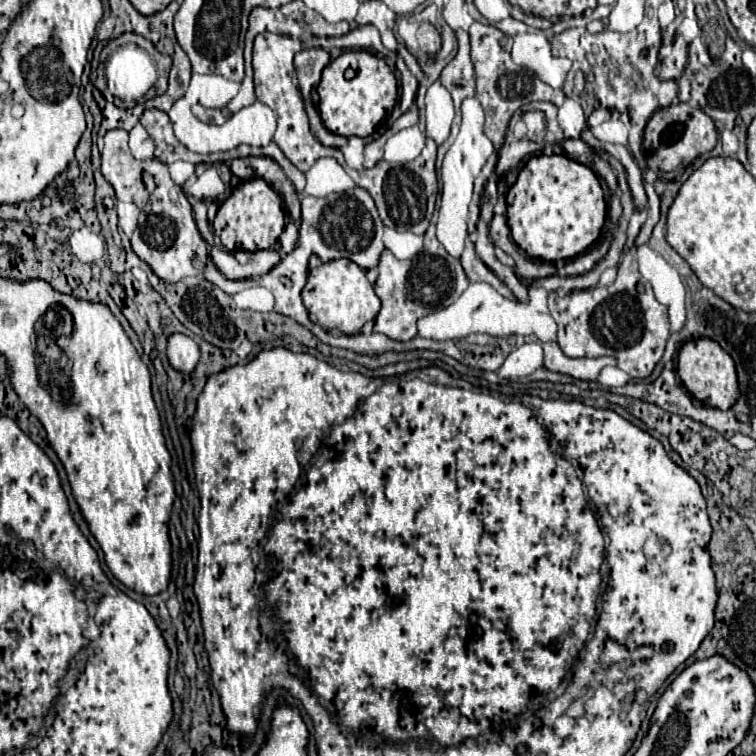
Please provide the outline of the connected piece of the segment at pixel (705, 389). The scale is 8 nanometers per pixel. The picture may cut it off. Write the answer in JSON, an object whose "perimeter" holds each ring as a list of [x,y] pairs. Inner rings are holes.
{"perimeter":[[[696,338],[696,340],[688,340],[682,344],[682,348],[678,350],[678,358],[676,358],[676,374],[680,376],[686,390],[696,400],[700,400],[708,406],[728,410],[738,400],[740,392],[738,392],[734,360],[730,358],[728,352],[724,352],[720,348],[718,342],[714,342],[710,338]]]}

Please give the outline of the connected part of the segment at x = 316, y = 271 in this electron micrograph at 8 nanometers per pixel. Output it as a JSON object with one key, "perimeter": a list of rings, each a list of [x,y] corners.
{"perimeter":[[[338,258],[332,262],[324,262],[318,268],[312,268],[308,274],[308,282],[302,290],[302,300],[310,316],[324,330],[338,330],[344,334],[358,334],[360,328],[368,320],[374,320],[380,310],[380,298],[376,296],[364,270],[348,258]]]}

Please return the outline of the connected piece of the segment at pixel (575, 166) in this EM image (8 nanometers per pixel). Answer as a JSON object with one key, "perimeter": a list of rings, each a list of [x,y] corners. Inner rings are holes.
{"perimeter":[[[564,154],[532,156],[510,186],[506,202],[506,218],[514,242],[524,248],[530,258],[542,258],[546,262],[584,254],[600,240],[606,220],[606,200],[598,176],[586,164]]]}

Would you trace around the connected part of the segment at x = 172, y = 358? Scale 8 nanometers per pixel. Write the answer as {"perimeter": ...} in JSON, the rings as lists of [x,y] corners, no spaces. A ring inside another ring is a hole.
{"perimeter":[[[170,334],[168,338],[168,362],[180,372],[192,372],[200,360],[198,344],[186,334]]]}

